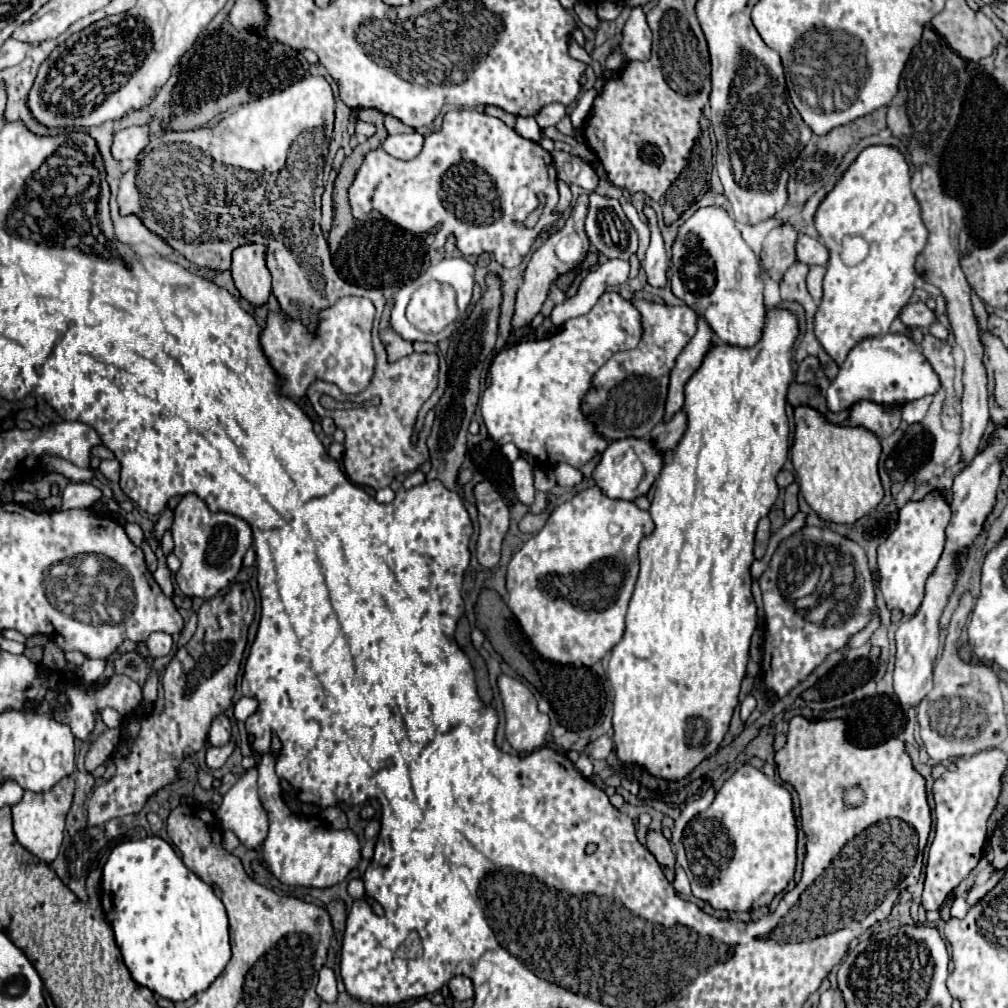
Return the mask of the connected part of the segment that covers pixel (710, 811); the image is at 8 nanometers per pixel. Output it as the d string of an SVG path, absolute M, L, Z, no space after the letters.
M742 765L720 787L712 805L686 825L682 845L684 859L678 859L678 865L684 867L692 883L694 897L724 911L750 911L770 905L772 897L786 889L796 869L796 821L792 813L792 797L782 785L768 779L760 769Z

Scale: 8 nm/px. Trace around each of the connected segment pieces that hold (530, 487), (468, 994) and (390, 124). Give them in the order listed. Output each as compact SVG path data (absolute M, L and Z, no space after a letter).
M516 459L512 463L512 479L516 495L522 503L530 505L534 501L534 479L532 479L532 467L526 459Z
M452 977L448 983L448 989L450 989L452 997L458 1001L466 1001L466 999L474 997L474 987L468 977Z
M386 117L386 119L384 119L384 127L386 127L388 135L396 135L396 133L404 133L404 131L414 131L414 129L410 129L408 125L400 123L396 117Z

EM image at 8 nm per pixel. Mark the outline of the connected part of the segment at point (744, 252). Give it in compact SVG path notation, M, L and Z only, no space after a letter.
M700 207L680 225L672 243L670 287L680 301L692 307L696 315L706 319L716 339L724 339L724 343L740 343L740 347L752 347L752 343L760 339L760 323L764 323L764 283L760 277L760 263L754 251L742 239L736 221L724 207Z

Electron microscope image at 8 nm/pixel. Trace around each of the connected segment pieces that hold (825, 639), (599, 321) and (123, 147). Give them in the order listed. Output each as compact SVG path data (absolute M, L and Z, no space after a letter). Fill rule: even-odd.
M804 527L796 535L784 539L760 577L760 589L766 613L762 675L766 689L774 691L780 699L786 697L796 685L804 683L832 651L842 649L852 635L862 631L872 619L874 611L874 583L864 549L842 535L832 533L830 529ZM844 563L850 563L854 569L854 579L850 581L842 579Z
M604 293L590 313L568 319L560 333L542 341L524 341L500 351L490 367L490 387L482 395L482 419L498 443L514 443L538 459L542 469L560 461L582 467L606 447L606 441L584 423L580 403L592 375L618 351L640 343L640 313L616 293Z
M134 125L116 133L112 143L112 155L120 161L136 159L150 143L150 125Z

